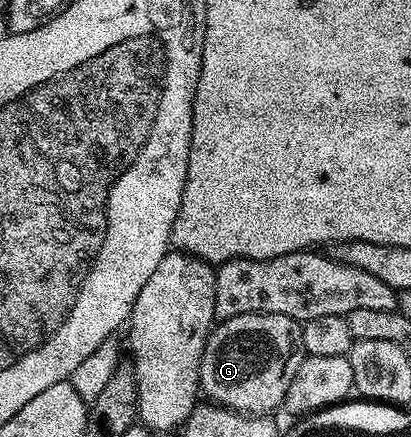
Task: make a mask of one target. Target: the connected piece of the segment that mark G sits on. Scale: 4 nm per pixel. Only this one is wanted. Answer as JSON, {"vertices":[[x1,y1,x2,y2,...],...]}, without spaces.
{"vertices":[[238,315,232,319,224,319,207,336,207,344,203,350,203,360,199,366,199,390,210,402,230,407,232,411,241,411,244,415,267,415,279,411,283,398,289,389,289,381,293,381,293,373,301,365,305,357,301,345,300,320,284,315]]}

